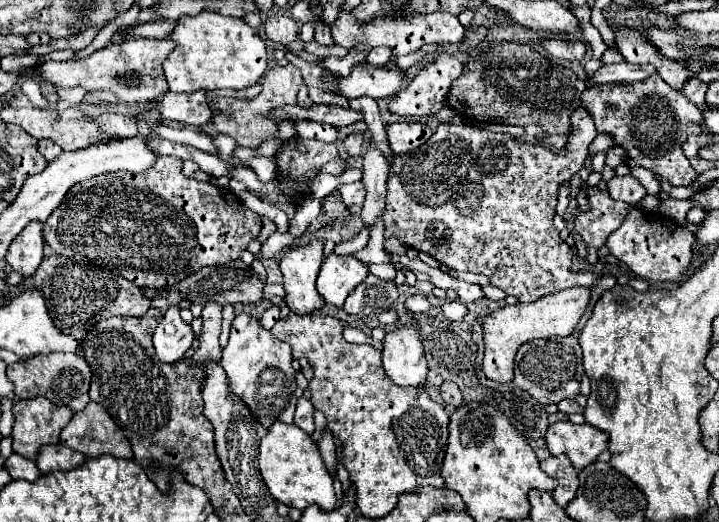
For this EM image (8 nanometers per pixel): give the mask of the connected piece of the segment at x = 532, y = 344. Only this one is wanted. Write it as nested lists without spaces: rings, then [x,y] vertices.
[[[581,325],[567,337],[549,337],[549,339],[535,339],[525,343],[515,357],[515,379],[507,385],[509,389],[523,389],[533,399],[537,399],[541,405],[559,403],[561,399],[577,397],[579,395],[579,383],[583,377],[583,357],[579,347],[579,333]]]

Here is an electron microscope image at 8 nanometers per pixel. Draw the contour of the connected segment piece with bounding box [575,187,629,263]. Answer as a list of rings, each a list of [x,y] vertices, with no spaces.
[[[599,187],[587,189],[591,211],[575,211],[575,231],[583,237],[587,243],[589,263],[599,261],[599,249],[605,245],[607,237],[621,227],[627,207],[621,201],[613,201],[607,191],[601,191]]]

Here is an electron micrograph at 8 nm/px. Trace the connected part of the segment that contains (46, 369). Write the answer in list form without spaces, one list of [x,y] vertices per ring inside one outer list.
[[[49,353],[27,359],[25,363],[15,363],[7,367],[7,377],[15,385],[17,399],[33,399],[47,397],[55,405],[67,405],[71,399],[89,391],[91,385],[91,369],[87,361],[77,353]]]

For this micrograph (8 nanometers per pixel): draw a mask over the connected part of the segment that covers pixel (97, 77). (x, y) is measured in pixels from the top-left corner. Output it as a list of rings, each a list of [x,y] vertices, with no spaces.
[[[129,39],[119,45],[109,45],[81,61],[47,61],[37,71],[41,77],[59,89],[81,87],[88,92],[111,91],[123,101],[153,101],[159,93],[167,93],[169,85],[163,75],[163,61],[175,49],[171,39]]]

